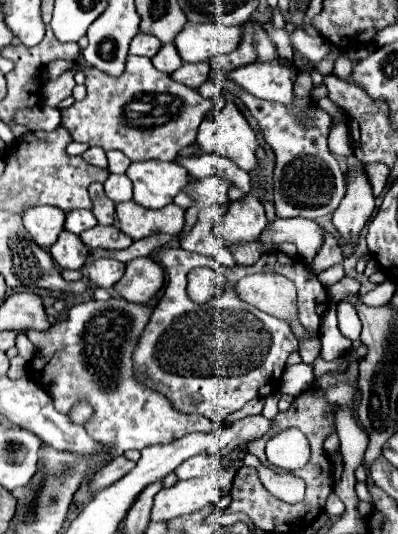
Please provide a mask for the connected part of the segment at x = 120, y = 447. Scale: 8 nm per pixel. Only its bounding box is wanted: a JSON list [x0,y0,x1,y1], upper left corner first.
[28,296,218,458]

